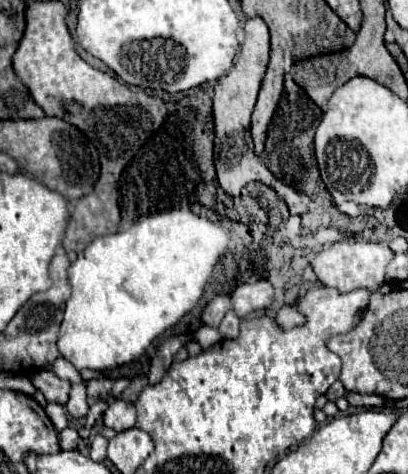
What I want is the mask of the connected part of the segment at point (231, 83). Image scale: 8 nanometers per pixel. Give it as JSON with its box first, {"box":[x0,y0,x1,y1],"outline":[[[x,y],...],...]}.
{"box":[212,16,310,214],"outline":[[[258,16],[246,20],[244,32],[246,32],[246,40],[244,40],[242,50],[238,54],[236,66],[226,76],[218,78],[214,84],[212,116],[214,116],[214,164],[216,164],[218,184],[228,196],[236,198],[236,196],[240,196],[240,190],[246,184],[264,182],[270,188],[274,188],[278,192],[278,196],[288,204],[290,214],[304,214],[308,210],[310,198],[302,192],[296,192],[294,188],[280,182],[278,178],[274,178],[274,174],[254,154],[254,148],[252,148],[250,114],[252,114],[252,108],[256,104],[258,88],[260,88],[260,82],[262,82],[266,66],[268,66],[270,38],[268,38],[268,26]]]}

